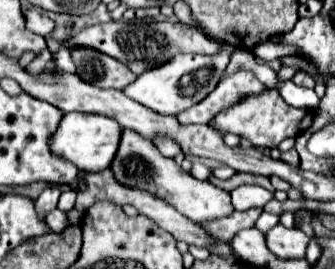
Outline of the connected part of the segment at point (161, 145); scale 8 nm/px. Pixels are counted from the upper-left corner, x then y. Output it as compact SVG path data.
M155 136L155 138L153 138L153 144L159 148L159 152L161 152L163 156L169 156L169 158L173 158L175 154L181 152L179 144L177 144L173 138L167 138L167 136Z

